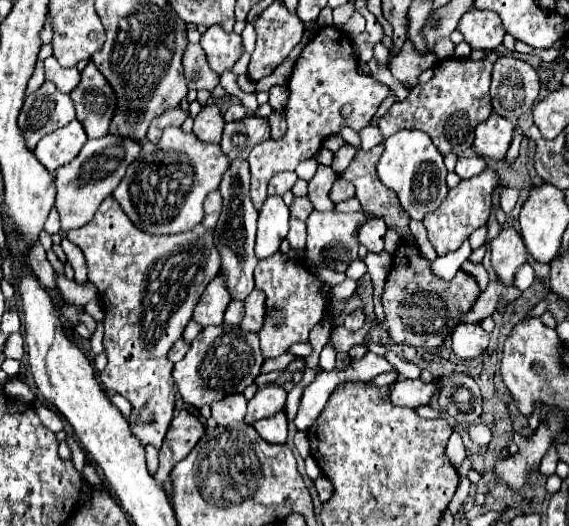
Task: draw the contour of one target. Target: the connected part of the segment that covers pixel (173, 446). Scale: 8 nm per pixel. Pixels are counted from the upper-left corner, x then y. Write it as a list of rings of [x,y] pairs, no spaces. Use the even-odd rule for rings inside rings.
[[[188,409],[176,411],[172,425],[168,429],[168,435],[164,439],[164,445],[160,449],[160,465],[156,471],[156,479],[164,485],[168,497],[172,491],[172,485],[168,481],[168,473],[172,471],[172,467],[182,461],[192,449],[194,445],[200,441],[200,437],[204,437],[206,429],[204,423],[200,421],[198,415],[190,413]]]

